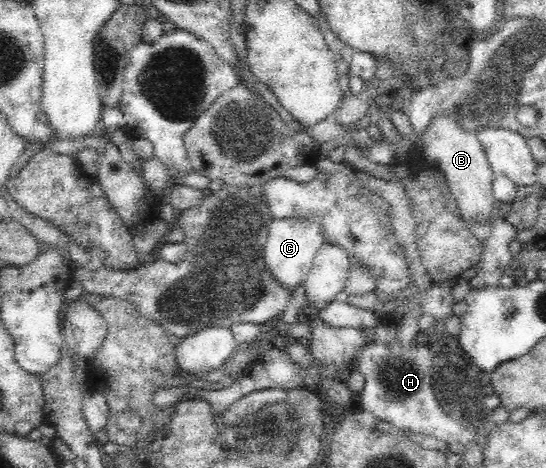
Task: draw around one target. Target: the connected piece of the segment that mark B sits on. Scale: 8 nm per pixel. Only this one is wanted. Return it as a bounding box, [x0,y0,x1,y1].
[418,113,497,224]

